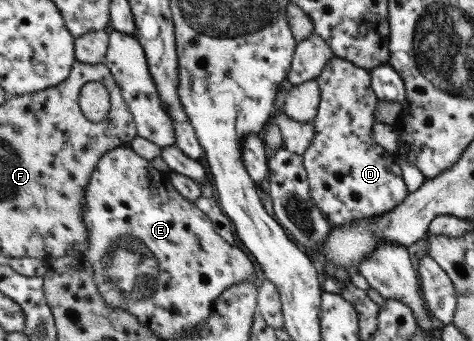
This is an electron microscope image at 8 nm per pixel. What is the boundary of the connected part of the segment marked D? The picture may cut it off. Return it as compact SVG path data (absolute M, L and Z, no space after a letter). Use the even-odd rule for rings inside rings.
M332 58L317 78L321 88L319 113L313 121L316 136L303 157L311 182L310 201L316 202L335 226L348 226L357 220L383 216L407 200L408 185L401 175L398 157L380 146L374 138L378 95L372 86L371 70L358 67L344 58Z

